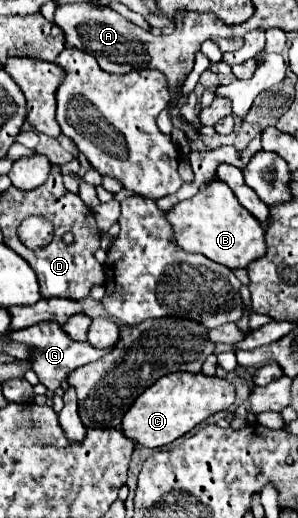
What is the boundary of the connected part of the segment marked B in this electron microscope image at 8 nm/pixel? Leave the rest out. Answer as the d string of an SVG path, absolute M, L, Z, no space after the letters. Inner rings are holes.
M223 181L211 183L207 189L201 189L193 199L177 203L167 213L169 223L175 231L175 241L191 253L201 253L207 259L221 263L229 269L245 269L251 261L265 255L265 229L241 203Z

